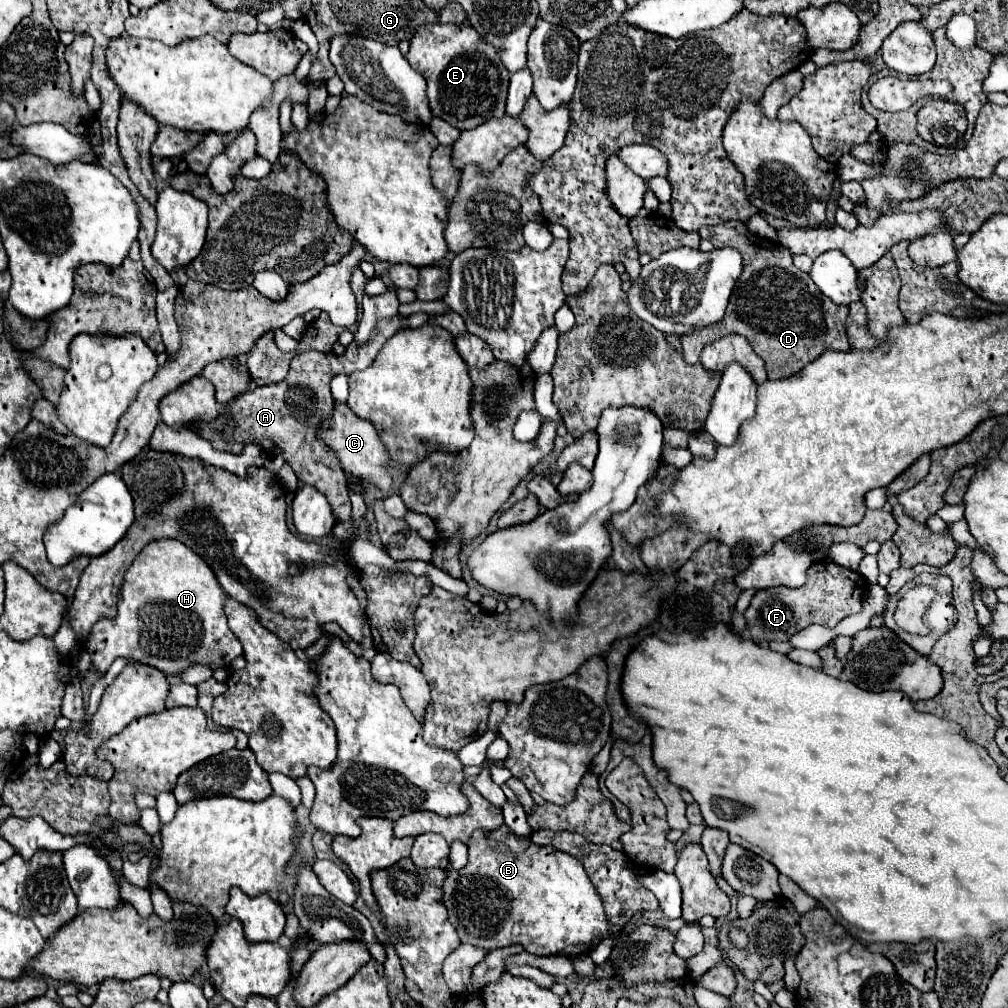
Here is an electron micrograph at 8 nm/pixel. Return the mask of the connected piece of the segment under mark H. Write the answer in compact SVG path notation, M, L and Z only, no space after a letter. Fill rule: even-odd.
M154 539L134 559L124 575L114 619L98 619L88 635L92 665L106 673L118 657L150 663L166 675L180 675L192 665L208 665L212 671L242 653L224 615L226 593L212 569L192 549L176 539Z

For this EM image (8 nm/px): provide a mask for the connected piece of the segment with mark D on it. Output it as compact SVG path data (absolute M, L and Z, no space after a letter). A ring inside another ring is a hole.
M728 221L714 227L704 227L700 229L700 235L708 239L716 249L736 247L742 253L744 269L730 297L724 319L680 337L686 363L698 363L704 345L728 333L738 333L748 339L756 355L764 359L768 379L784 379L798 373L826 349L850 351L846 337L848 307L838 307L836 303L832 303L832 299L828 299L816 287L808 273L794 267L788 249L764 237L752 235L744 221Z

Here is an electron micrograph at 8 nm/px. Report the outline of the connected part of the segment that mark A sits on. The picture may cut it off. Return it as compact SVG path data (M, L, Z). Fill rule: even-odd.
M400 313L392 319L382 319L380 327L376 327L376 335L368 343L352 341L346 351L340 355L336 353L320 353L320 351L304 351L296 355L290 363L290 371L284 381L272 383L266 387L256 387L254 391L244 391L242 395L234 397L226 407L210 423L198 423L192 427L200 437L208 439L214 449L228 451L228 453L242 453L246 441L258 441L268 455L282 455L294 469L296 477L304 485L316 487L322 495L326 495L328 503L338 521L350 519L350 497L346 491L346 473L340 471L336 455L320 443L316 437L316 425L332 413L332 395L330 395L330 381L340 373L352 373L358 369L366 369L374 359L376 353L382 349L386 339L390 339L396 331L408 327L406 317ZM224 427L230 427L232 435L224 439Z

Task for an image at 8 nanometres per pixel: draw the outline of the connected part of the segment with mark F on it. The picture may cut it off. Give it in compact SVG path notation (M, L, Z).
M820 561L808 569L806 587L800 587L800 589L772 587L772 589L758 591L752 597L748 609L744 611L746 629L750 639L762 645L770 641L788 641L794 633L812 625L812 621L822 623L824 627L834 627L840 619L860 611L864 593L866 593L866 583L858 573L846 567L840 567L836 563Z

